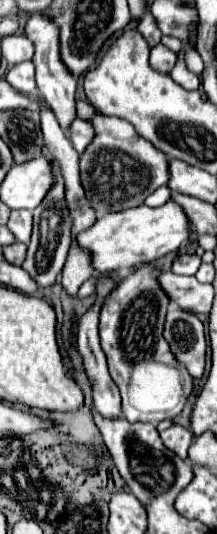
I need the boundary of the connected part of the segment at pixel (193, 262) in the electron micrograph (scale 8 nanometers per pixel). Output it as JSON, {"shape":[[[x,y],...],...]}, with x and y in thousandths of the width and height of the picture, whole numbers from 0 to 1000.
{"shape":[[[825,476],[797,487],[788,506],[816,513],[899,513],[926,498],[926,483],[908,476]]]}

